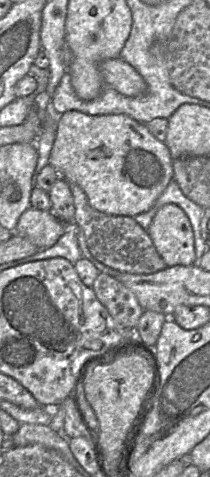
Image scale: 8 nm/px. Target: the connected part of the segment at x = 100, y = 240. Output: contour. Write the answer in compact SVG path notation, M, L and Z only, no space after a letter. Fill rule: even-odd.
M69 183L74 199L75 216L71 228L79 228L85 235L92 257L101 264L124 273L152 274L167 268L151 237L133 217L108 215L94 209L82 188Z

